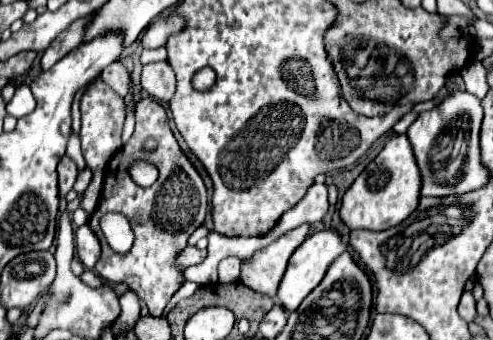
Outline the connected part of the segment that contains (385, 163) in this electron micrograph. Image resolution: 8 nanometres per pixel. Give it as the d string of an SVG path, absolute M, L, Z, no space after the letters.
M392 135L384 149L378 153L378 157L360 173L360 177L344 193L340 217L350 229L384 231L396 227L416 211L420 201L420 189L422 177L408 135Z

